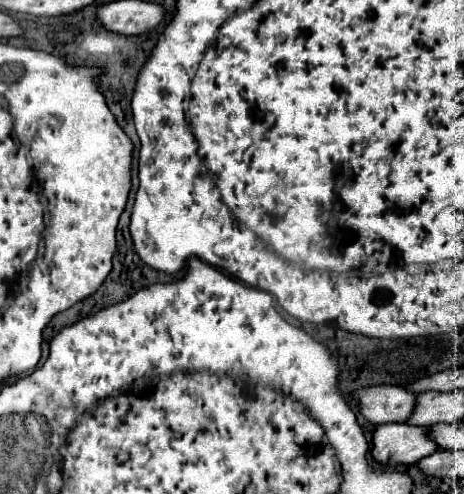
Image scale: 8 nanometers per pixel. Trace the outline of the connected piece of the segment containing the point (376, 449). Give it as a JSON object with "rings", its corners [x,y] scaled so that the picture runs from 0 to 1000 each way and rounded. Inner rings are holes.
{"rings":[[[828,856],[810,864],[802,885],[802,929],[810,937],[888,941],[935,913],[944,913],[944,901],[922,885],[918,864]]]}

